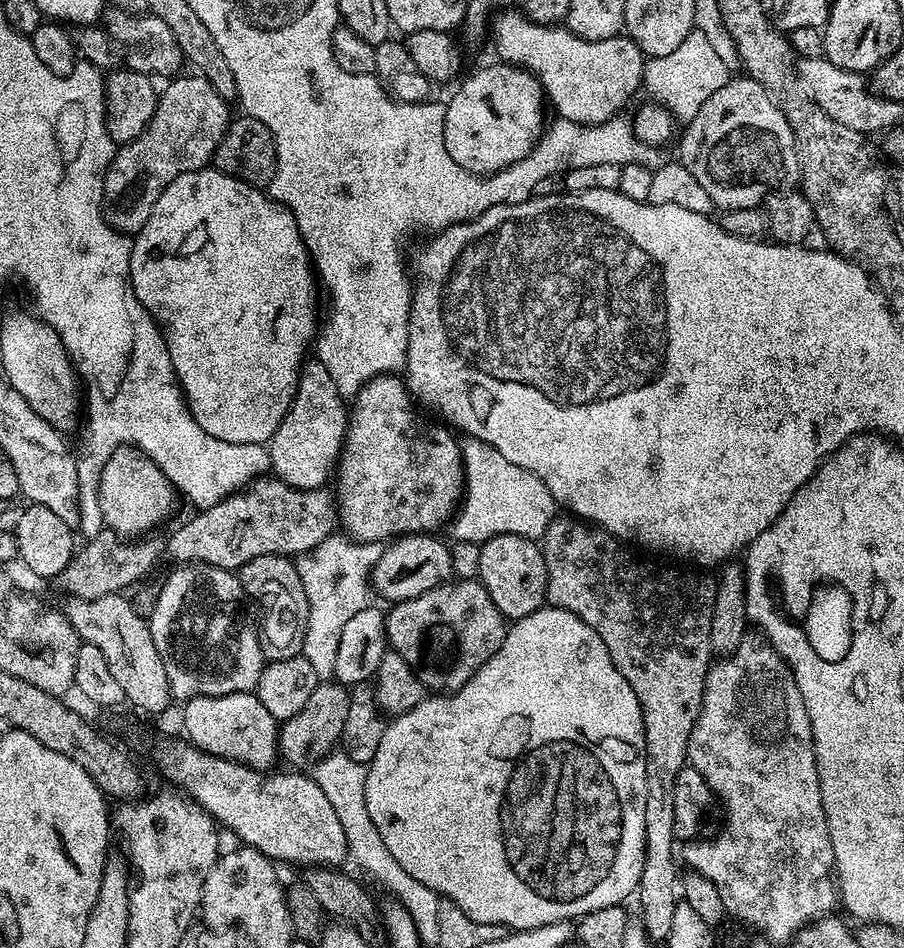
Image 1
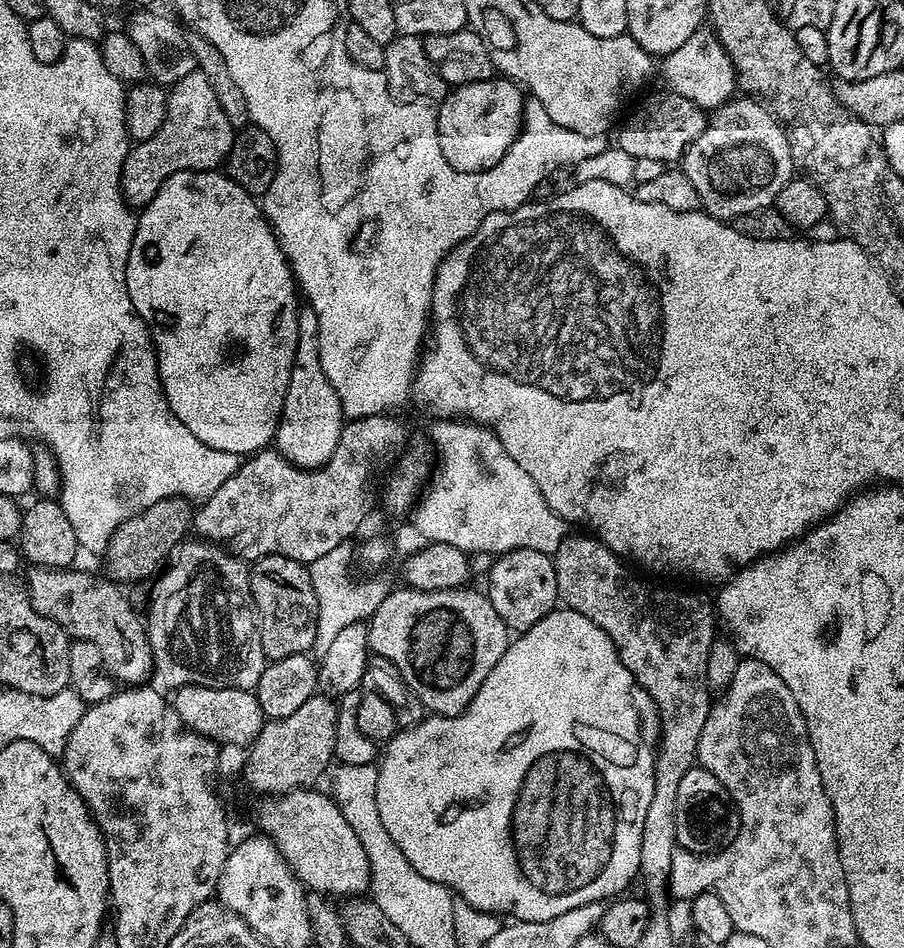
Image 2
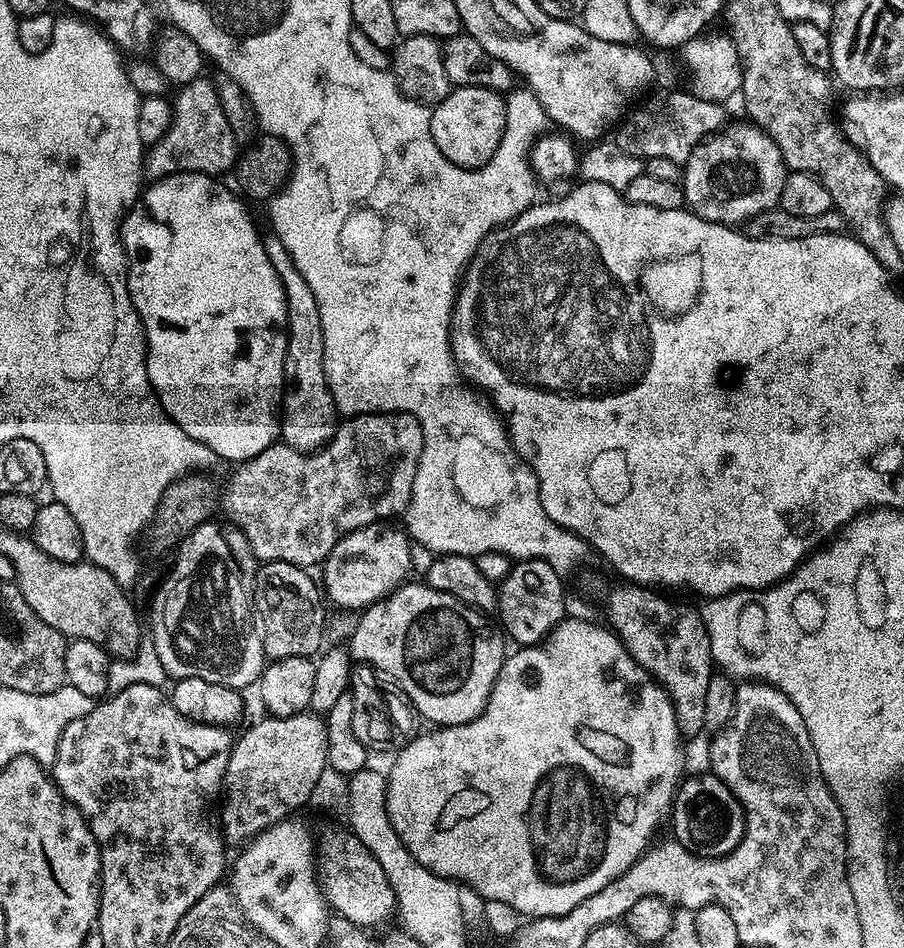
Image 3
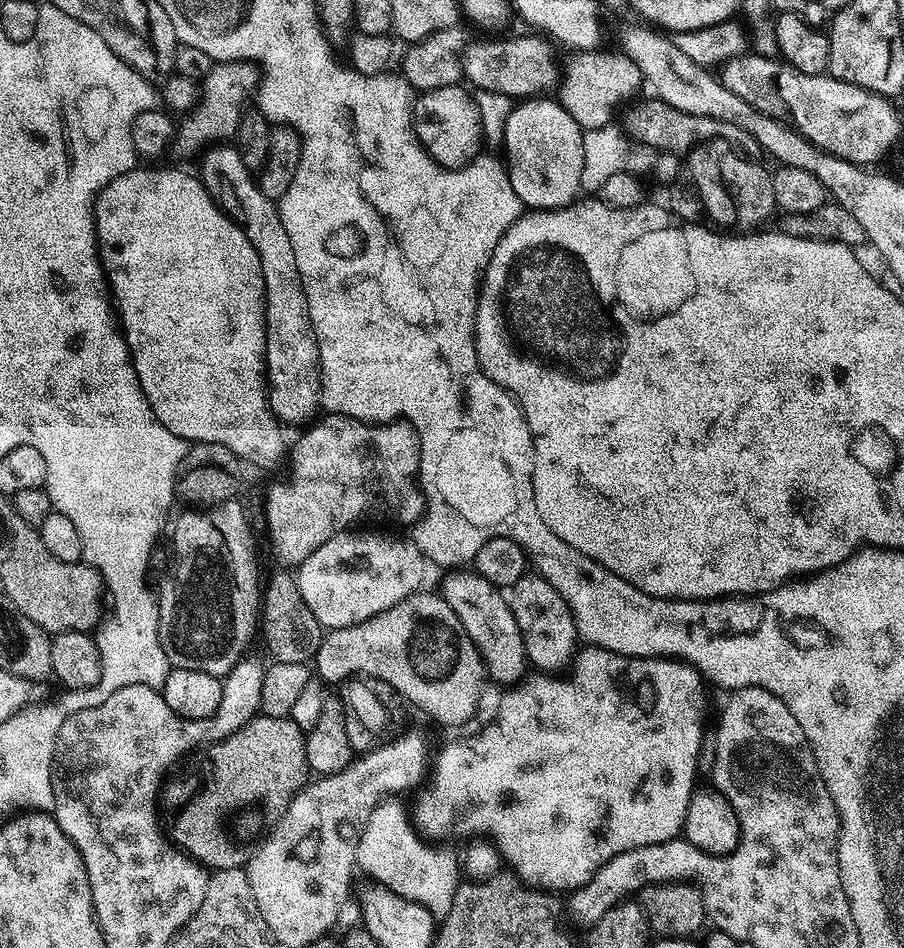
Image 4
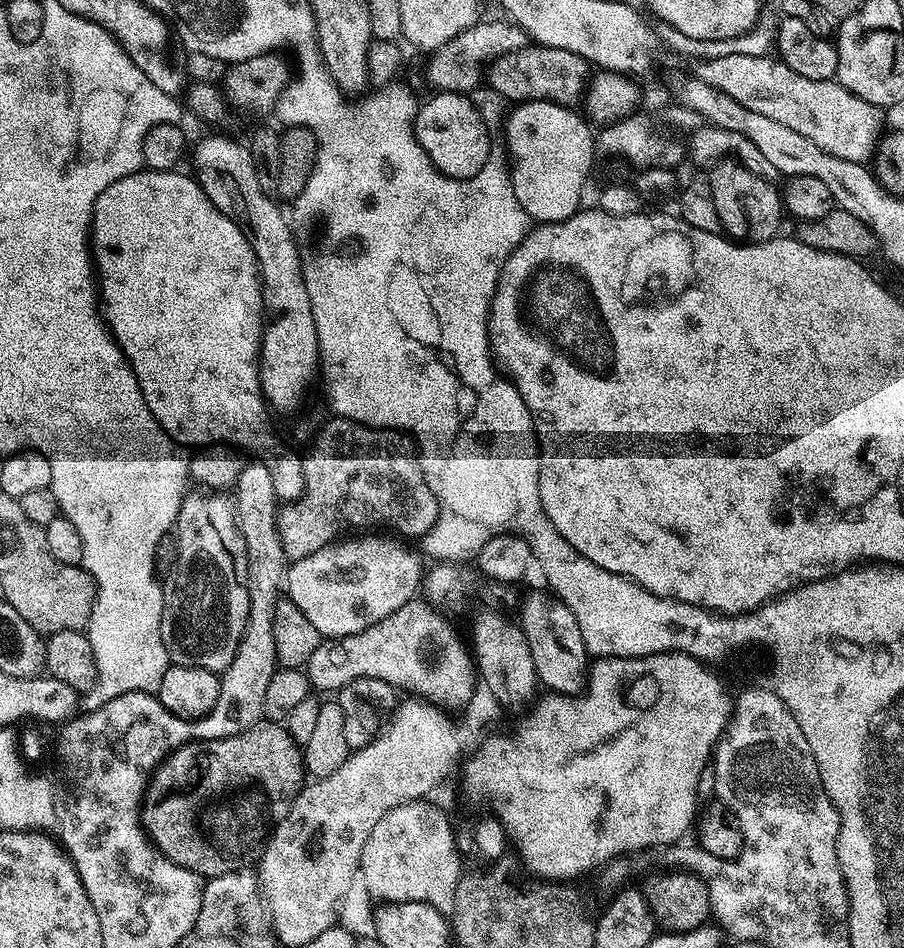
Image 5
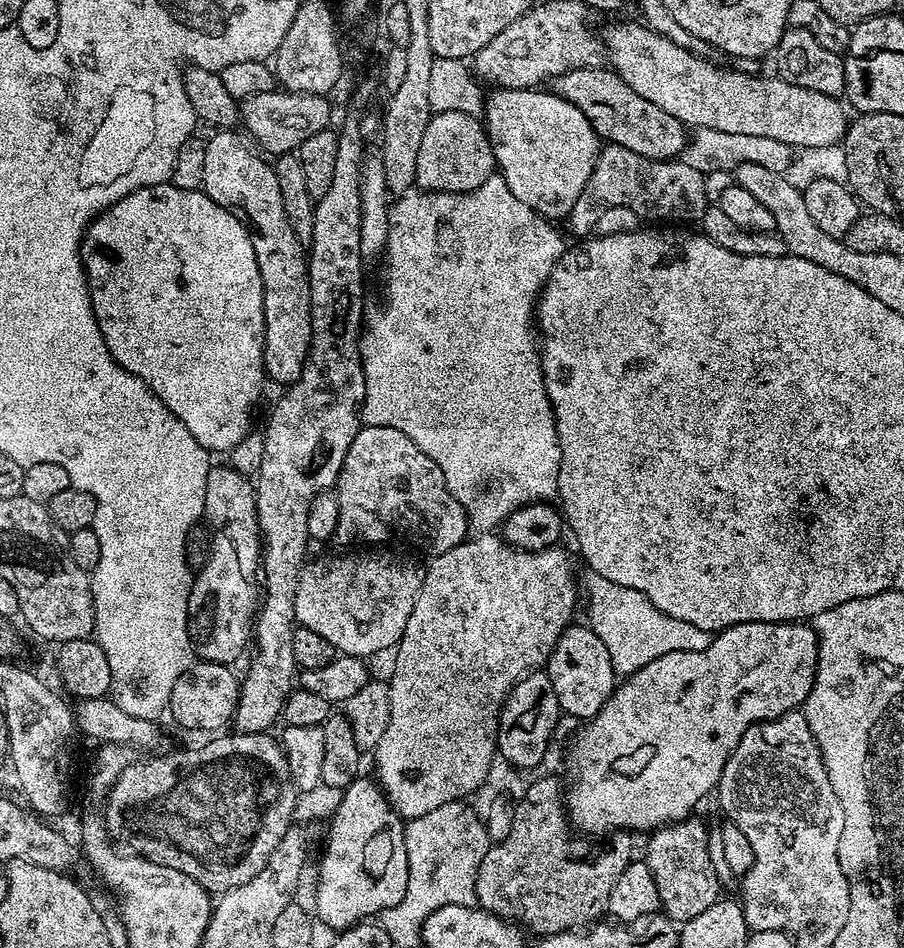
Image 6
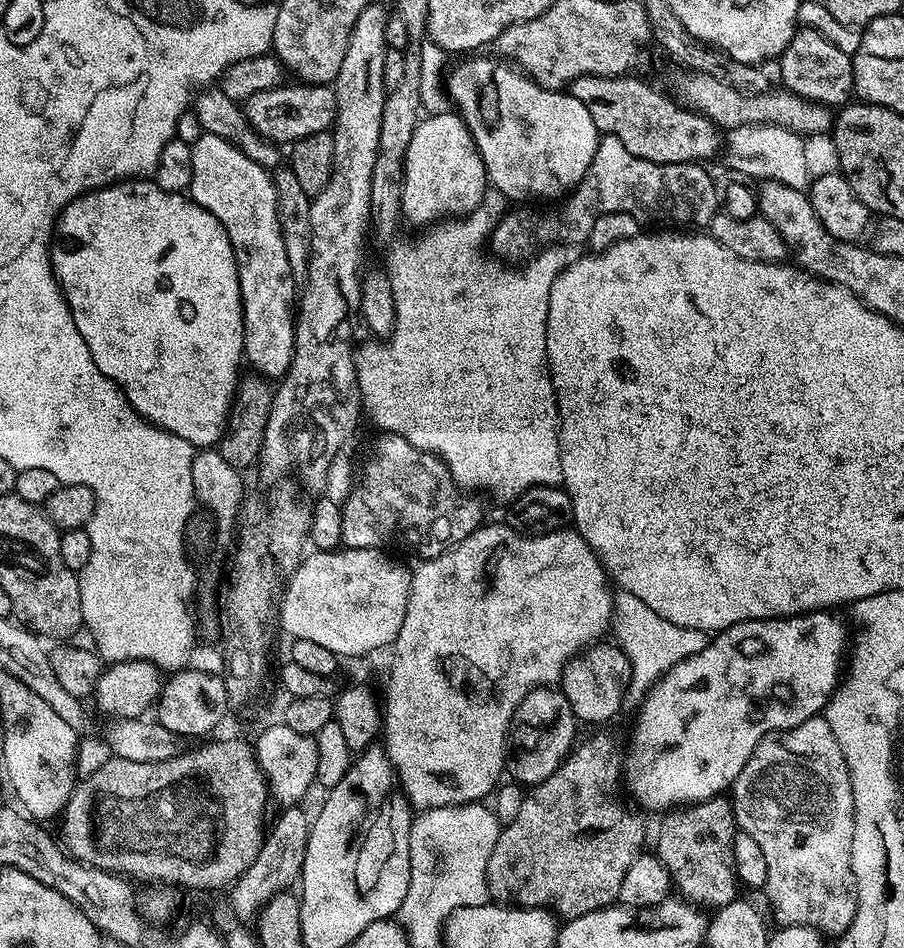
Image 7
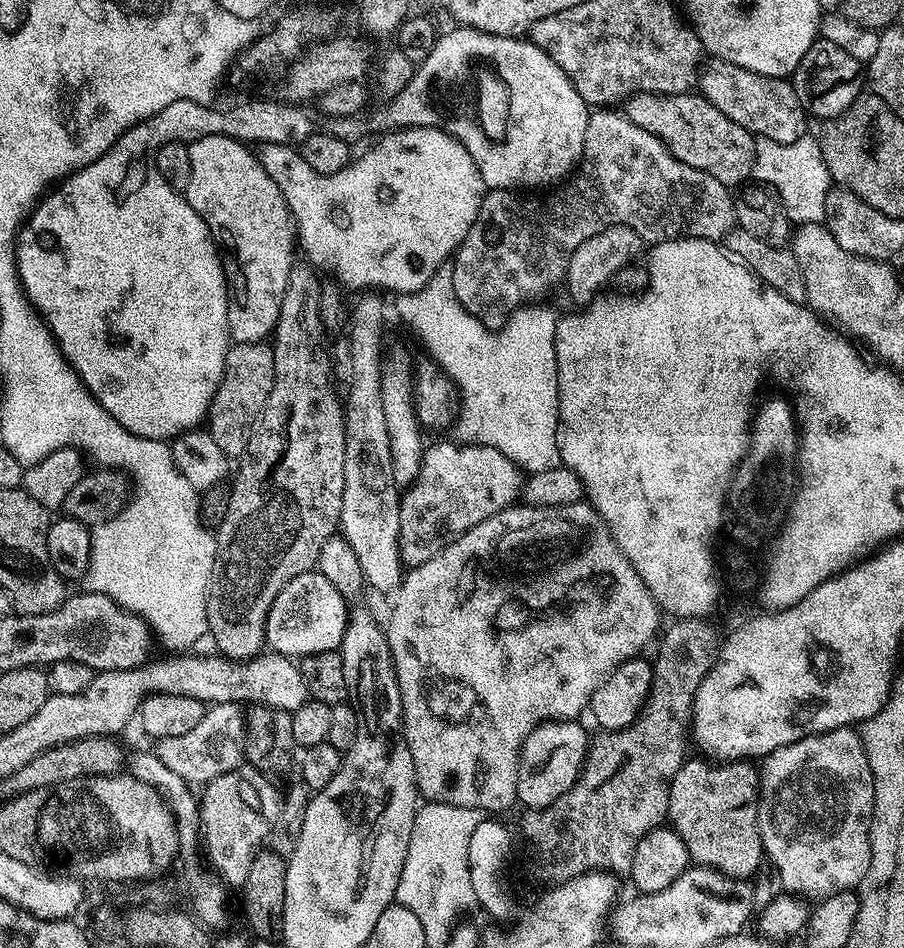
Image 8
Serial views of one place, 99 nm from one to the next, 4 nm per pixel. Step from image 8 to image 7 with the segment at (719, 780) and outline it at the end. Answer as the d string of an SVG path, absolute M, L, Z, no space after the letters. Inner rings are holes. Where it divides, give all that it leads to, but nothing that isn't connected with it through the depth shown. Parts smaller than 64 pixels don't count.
M723 795L711 796L708 800L673 807L663 816L658 826L668 828L668 836L664 836L664 840L655 837L654 852L666 866L671 883L680 887L679 895L694 902L701 900L701 905L709 904L712 910L737 899L738 881L733 865L729 863L737 834L731 799Z

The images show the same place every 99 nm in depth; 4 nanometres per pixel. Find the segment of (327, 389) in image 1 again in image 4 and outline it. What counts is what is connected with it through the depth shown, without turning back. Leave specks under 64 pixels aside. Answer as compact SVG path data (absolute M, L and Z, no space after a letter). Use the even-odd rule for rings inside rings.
M232 146L213 147L203 157L204 166L200 170L202 179L208 191L216 197L220 207L239 224L246 238L250 238L260 259L268 317L266 387L272 412L281 425L308 426L317 419L322 408L322 381L320 341L312 329L308 298L304 293L304 279L300 276L298 261L294 259L294 246L290 246L290 234L286 234L286 226L282 226L277 201L262 194L257 177L244 165L239 151L235 147L228 147Z

